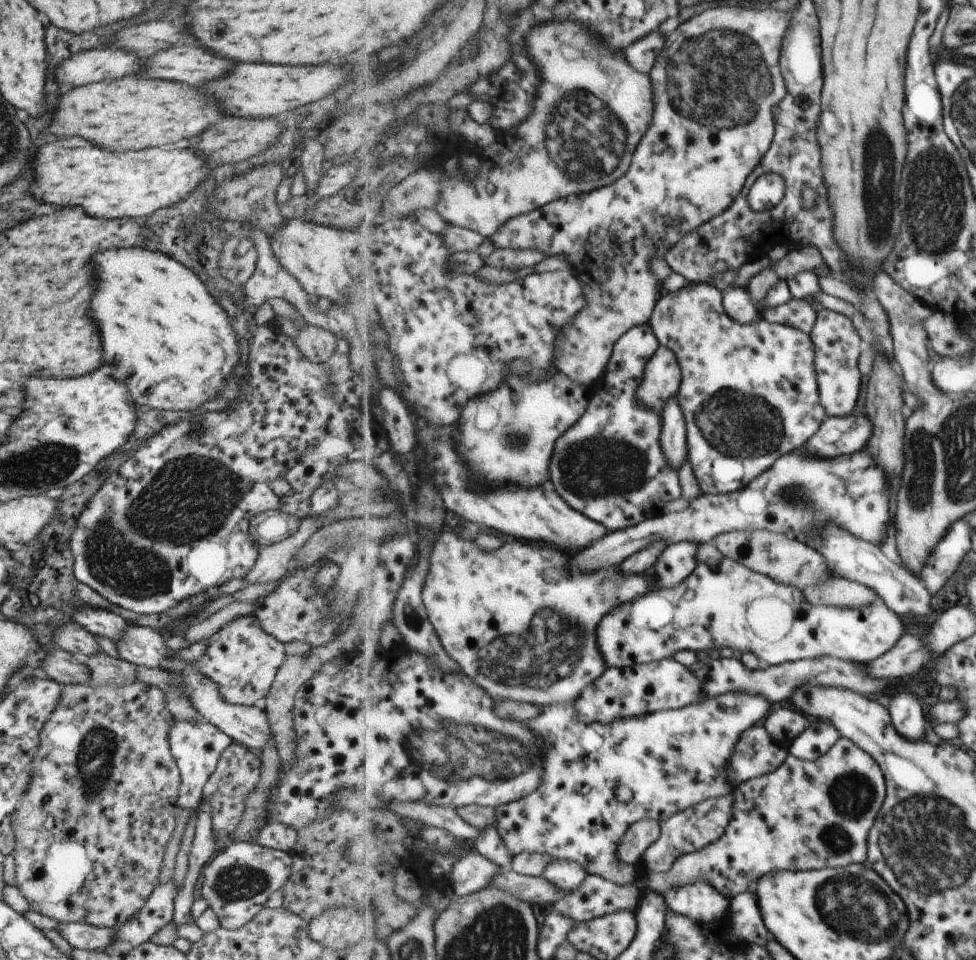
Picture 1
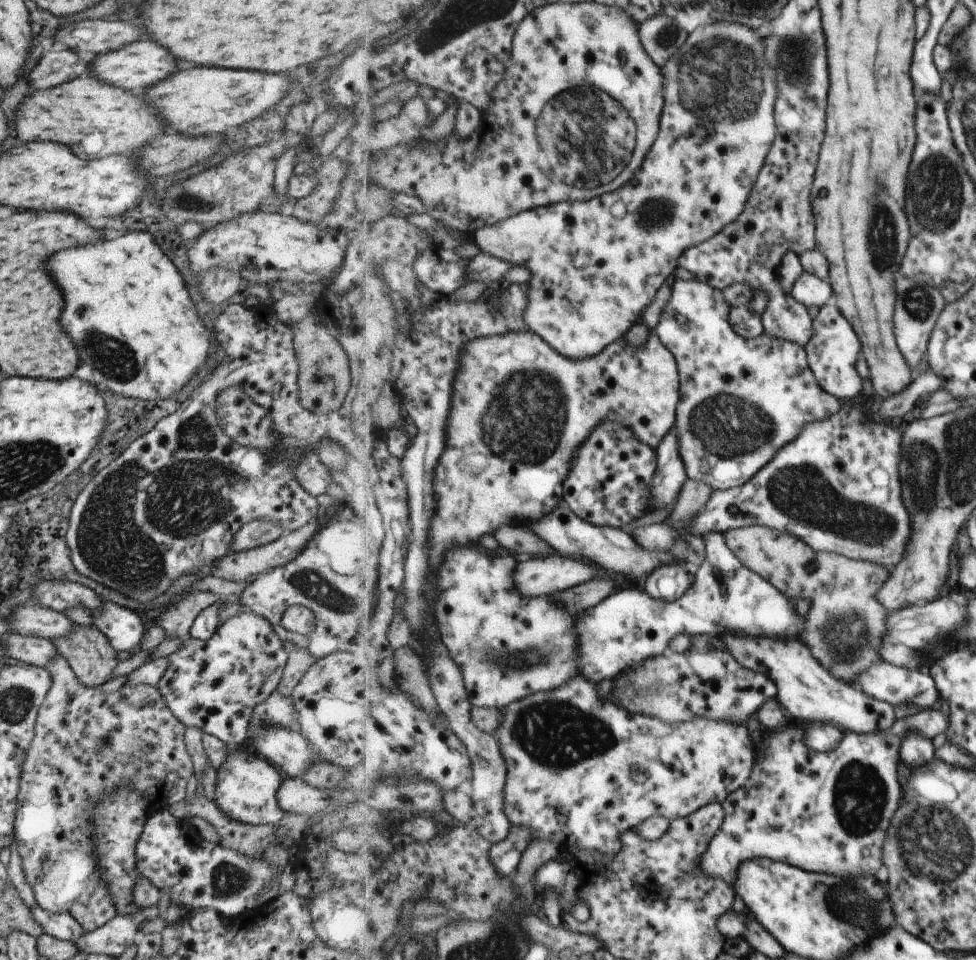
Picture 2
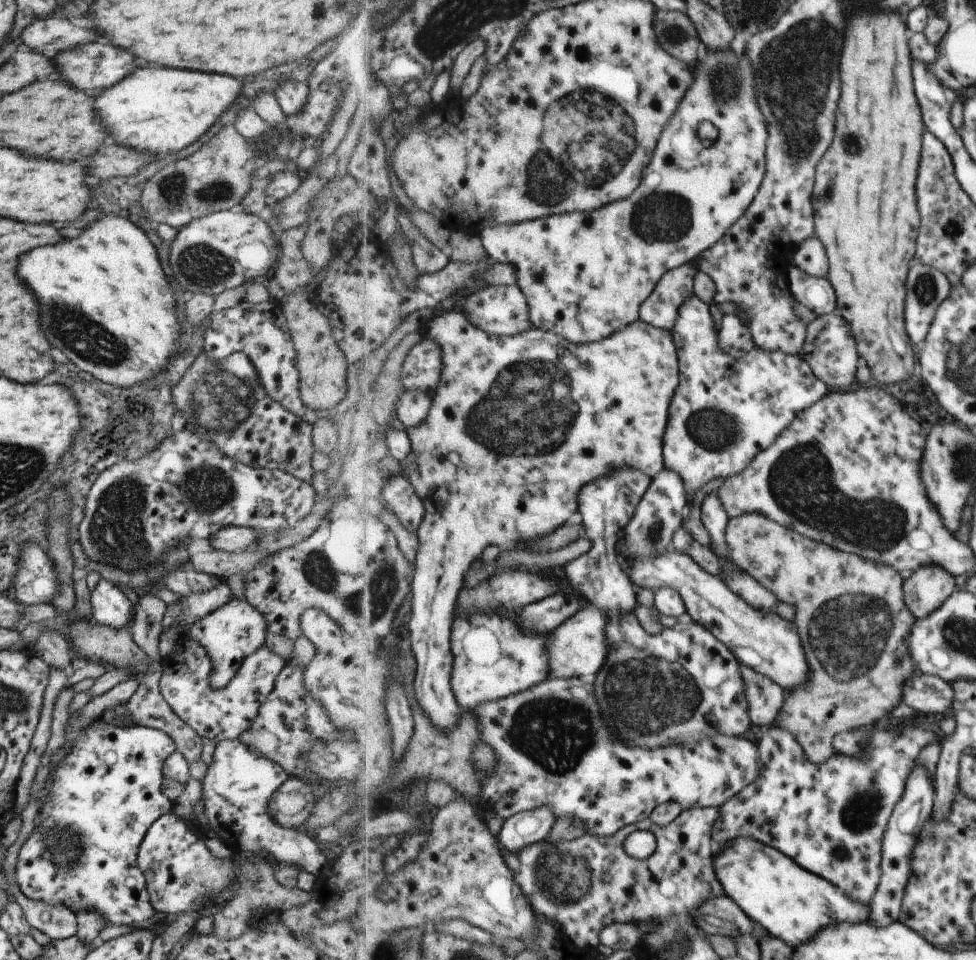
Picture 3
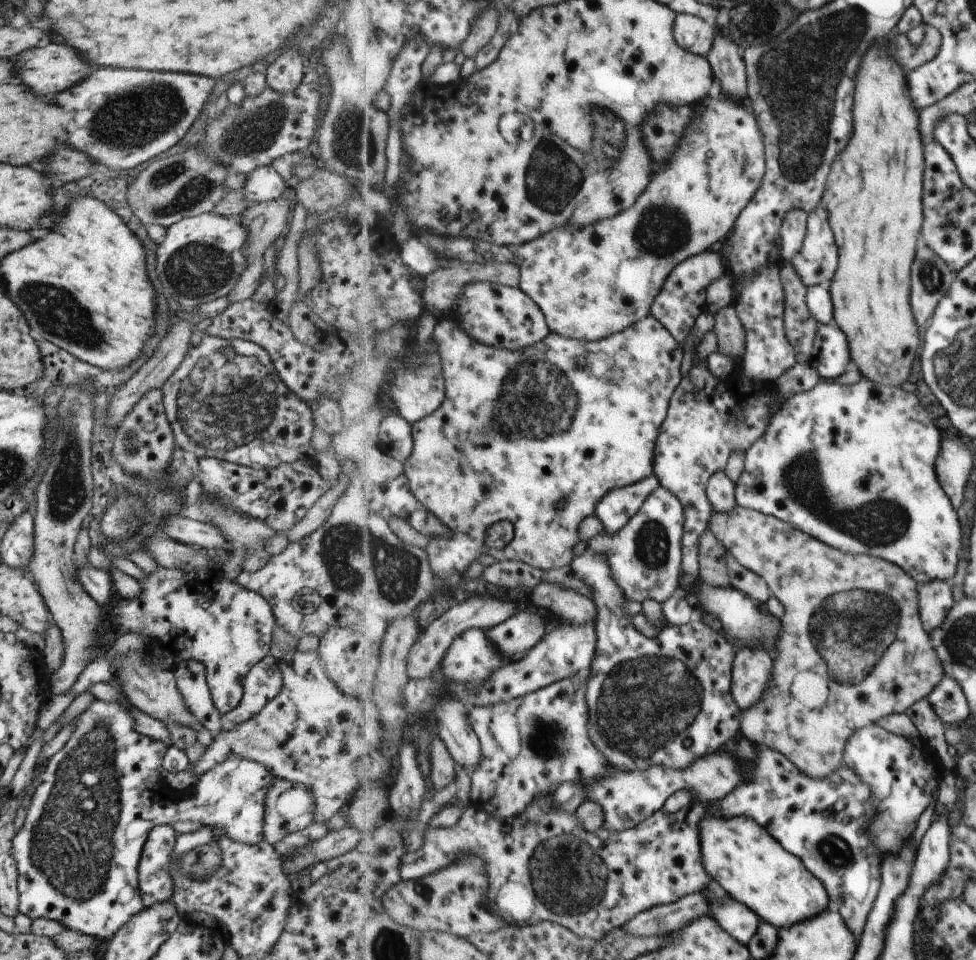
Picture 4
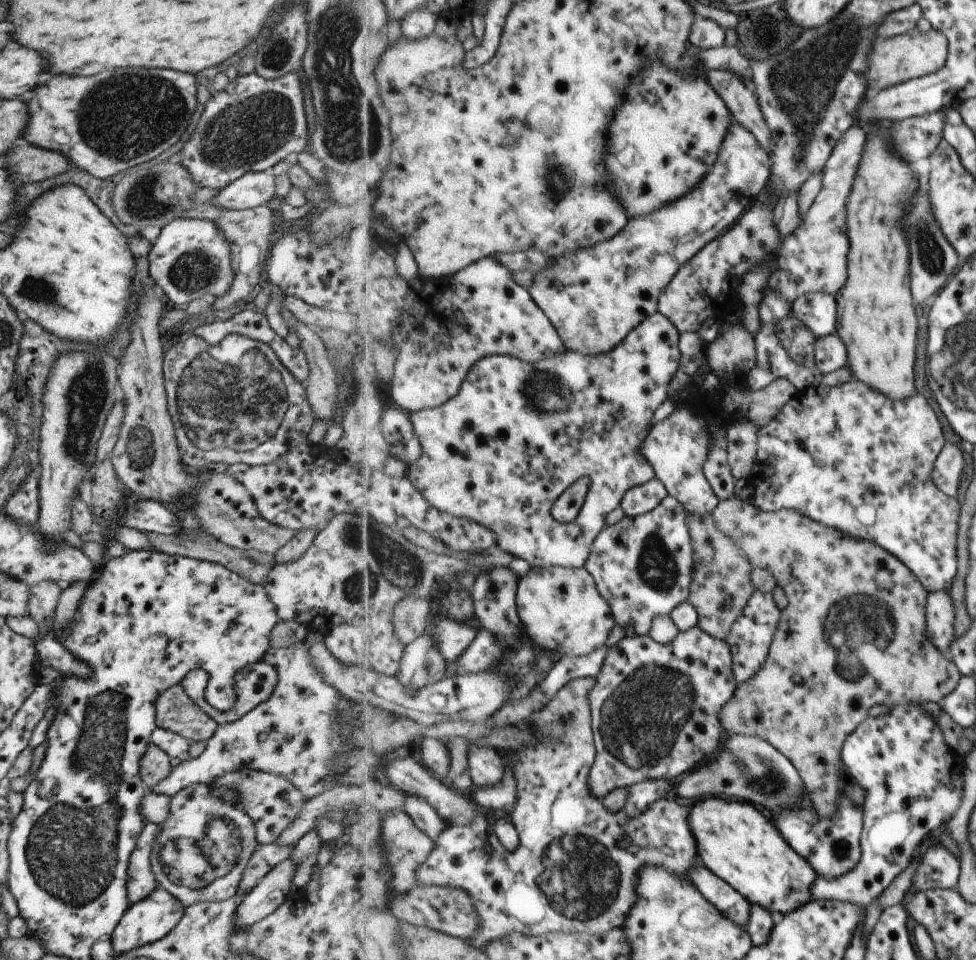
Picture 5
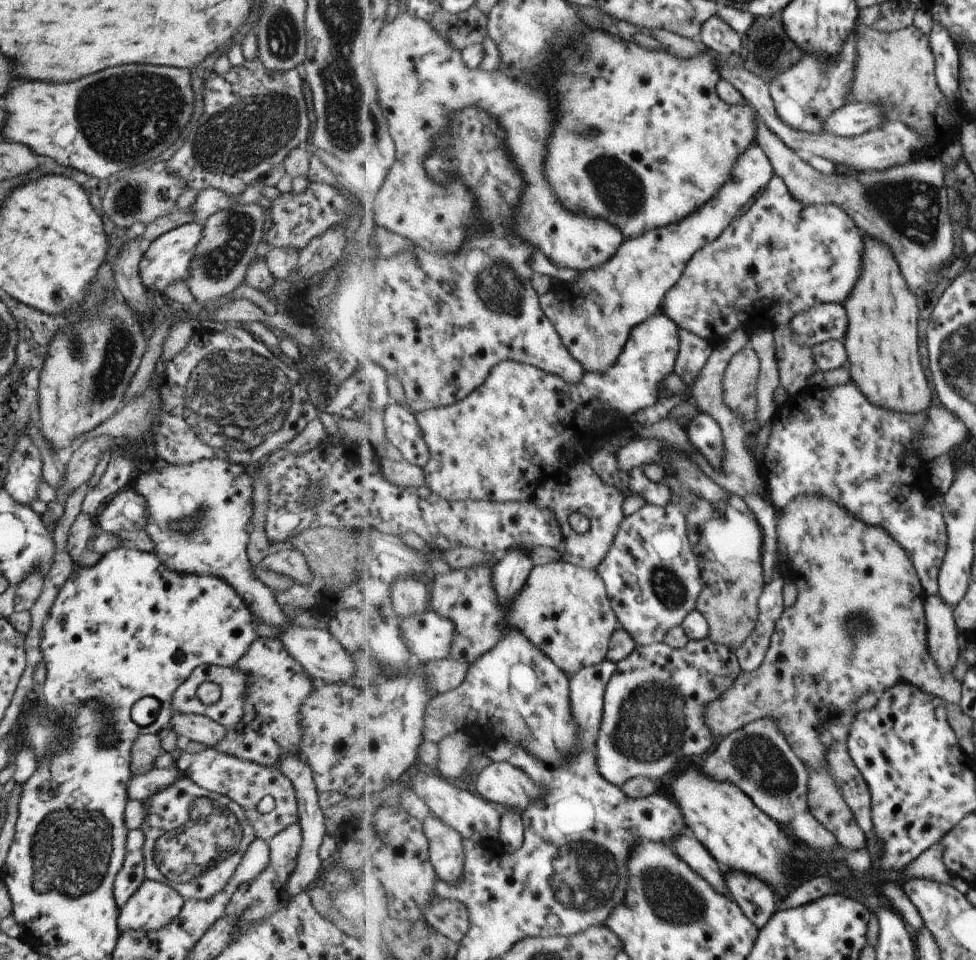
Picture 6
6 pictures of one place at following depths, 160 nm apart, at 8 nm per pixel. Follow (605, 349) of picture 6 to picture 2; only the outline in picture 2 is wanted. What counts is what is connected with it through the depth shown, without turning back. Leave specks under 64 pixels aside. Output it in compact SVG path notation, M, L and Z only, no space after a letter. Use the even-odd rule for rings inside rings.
M715 23L715 26L699 25L691 33L689 42L662 68L666 76L666 91L664 94L667 101L664 106L663 116L660 120L660 134L656 143L652 146L644 164L637 170L633 180L619 191L615 191L588 201L569 201L552 204L546 207L537 207L532 211L525 211L521 214L509 217L506 221L495 223L494 225L484 226L476 231L472 241L484 253L492 254L501 260L506 260L520 267L525 267L532 274L528 282L528 307L524 312L524 321L528 324L531 331L535 331L543 340L546 340L553 348L556 348L563 356L572 359L584 359L588 356L595 356L604 351L610 344L617 342L625 336L632 327L641 323L641 318L646 308L655 300L657 292L661 285L669 276L674 275L680 266L679 260L684 256L685 251L691 247L696 247L706 240L724 230L728 224L735 222L745 207L748 206L748 200L752 194L753 187L760 178L760 170L764 167L768 152L774 144L777 136L777 125L775 117L775 103L778 97L778 78L776 72L771 70L767 62L761 62L761 56L765 52L765 42L759 36L759 32L753 32L749 28L740 24ZM723 64L723 66L721 66ZM712 129L711 136L701 142L701 132L703 136ZM615 204L625 205L625 214L615 216L613 206Z

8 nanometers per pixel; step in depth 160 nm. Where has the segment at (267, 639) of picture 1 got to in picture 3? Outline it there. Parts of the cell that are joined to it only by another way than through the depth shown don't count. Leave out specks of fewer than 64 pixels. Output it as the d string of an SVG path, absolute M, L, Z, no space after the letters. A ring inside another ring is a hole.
M188 640L181 647L173 645L167 658L161 660L159 692L172 711L202 739L216 743L227 739L233 740L249 728L261 703L272 691L274 680L286 661L273 654L263 644L241 661L229 684L220 689L212 689L208 683L211 661L201 646Z

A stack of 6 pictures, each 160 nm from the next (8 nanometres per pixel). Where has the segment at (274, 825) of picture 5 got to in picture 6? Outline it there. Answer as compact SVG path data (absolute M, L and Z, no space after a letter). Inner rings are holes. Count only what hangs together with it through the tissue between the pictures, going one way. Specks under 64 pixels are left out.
M206 747L198 754L189 754L184 750L179 750L179 756L174 762L182 777L189 778L207 791L233 800L244 811L245 818L256 839L267 842L289 824L298 822L295 790L291 782L276 767L261 766L255 762L239 760L233 756L221 754L213 750L213 747ZM264 796L270 796L274 806L270 812L261 814L257 811L257 804Z

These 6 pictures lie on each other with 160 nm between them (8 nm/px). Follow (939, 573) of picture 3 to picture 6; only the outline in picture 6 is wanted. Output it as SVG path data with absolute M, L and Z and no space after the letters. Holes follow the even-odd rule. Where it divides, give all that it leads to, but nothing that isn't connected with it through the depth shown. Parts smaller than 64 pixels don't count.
M939 595L926 597L925 616L928 625L928 646L939 668L945 672L952 672L959 662L960 631L957 627L954 609Z

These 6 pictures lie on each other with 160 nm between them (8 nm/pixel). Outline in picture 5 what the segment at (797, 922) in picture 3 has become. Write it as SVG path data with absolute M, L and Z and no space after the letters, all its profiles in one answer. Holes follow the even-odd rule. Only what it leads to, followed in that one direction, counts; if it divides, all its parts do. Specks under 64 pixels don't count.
M721 795L693 801L689 822L698 842L698 858L750 902L786 915L812 898L812 884L819 878L808 860L782 835L766 811L747 801Z

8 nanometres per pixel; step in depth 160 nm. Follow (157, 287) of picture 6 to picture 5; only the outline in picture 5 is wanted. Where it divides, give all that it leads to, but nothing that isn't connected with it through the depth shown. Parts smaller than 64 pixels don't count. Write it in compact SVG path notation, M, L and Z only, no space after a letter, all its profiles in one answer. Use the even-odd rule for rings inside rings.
M175 219L160 228L147 255L148 274L164 300L175 306L188 304L199 297L218 297L231 284L229 249L216 224L205 219Z

